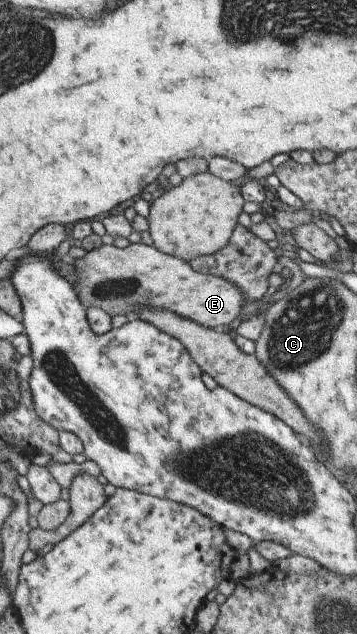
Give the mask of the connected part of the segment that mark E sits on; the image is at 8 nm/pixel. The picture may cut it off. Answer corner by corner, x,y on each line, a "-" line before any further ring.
135,243
123,249
101,245
89,251
79,260
70,260
75,269
75,281
71,284
77,299
87,310
89,307
103,309
110,317
124,314
134,319
137,307
169,309
182,317
199,323
208,329
234,325
241,307
248,303
237,285
223,277
193,271
179,257
157,251
152,245

